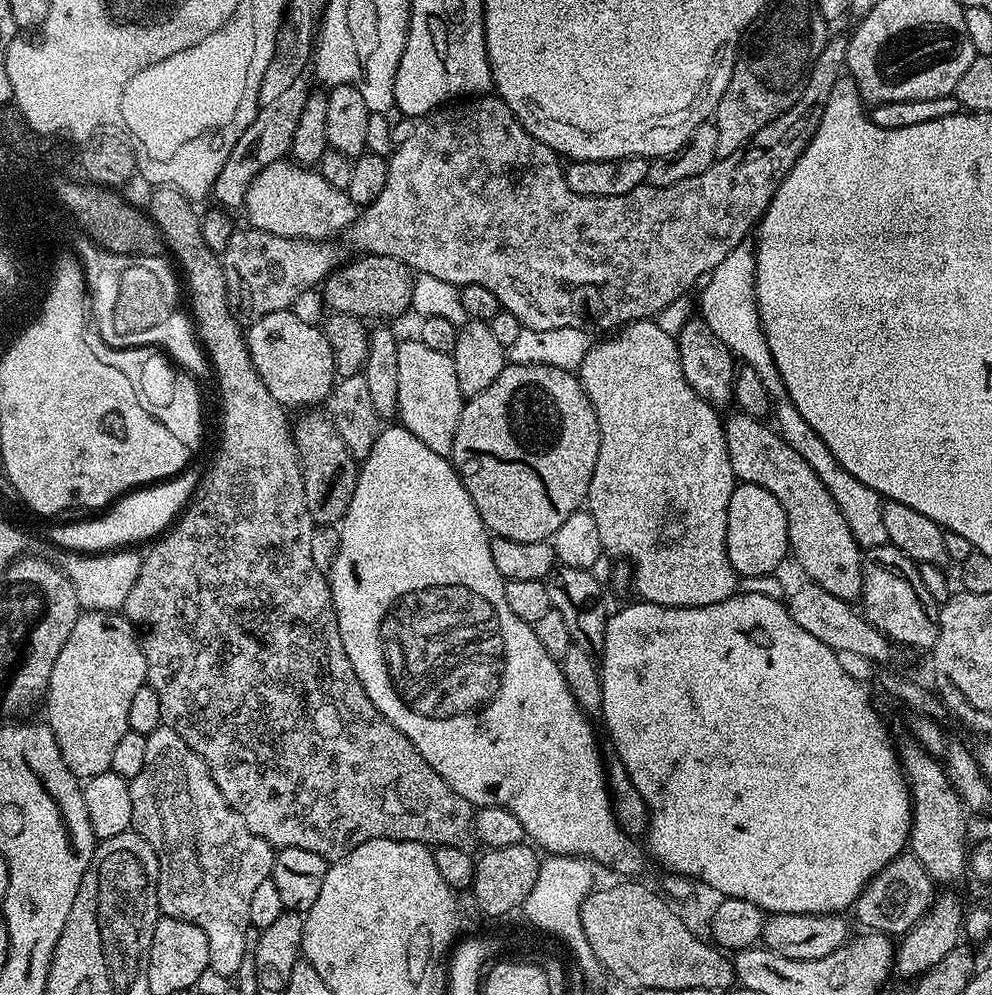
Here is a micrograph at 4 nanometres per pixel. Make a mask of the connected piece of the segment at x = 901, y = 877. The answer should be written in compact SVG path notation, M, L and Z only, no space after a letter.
M914 855L895 856L876 877L862 890L856 899L854 913L865 925L865 929L882 932L892 938L899 938L910 931L928 912L938 895L937 885Z

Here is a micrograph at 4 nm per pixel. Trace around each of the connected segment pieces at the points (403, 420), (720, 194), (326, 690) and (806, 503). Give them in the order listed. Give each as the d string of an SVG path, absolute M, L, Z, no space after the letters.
M419 338L400 340L398 346L398 413L399 423L414 438L430 446L434 454L451 457L454 430L464 409L466 397L458 390L458 374L451 355L442 350L430 350Z
M833 35L829 39L828 45L822 50L822 54L818 54L818 62L814 62L812 67L812 73L808 79L808 85L802 90L802 98L798 102L794 102L794 106L790 106L790 110L786 110L782 114L778 114L778 118L774 118L774 122L770 122L766 126L762 126L762 130L758 130L758 134L754 134L754 138L750 138L748 144L742 145L738 151L729 156L722 156L717 159L716 163L711 164L706 170L702 170L702 174L694 174L694 178L686 178L682 182L674 182L674 186L654 186L653 184L645 182L642 186L638 186L634 190L630 190L630 194L622 194L621 196L583 196L582 194L574 194L574 190L570 190L570 186L566 186L566 178L564 177L565 165L560 164L561 157L553 150L550 146L546 146L542 142L538 142L538 138L534 138L527 130L522 126L522 122L517 118L510 110L510 106L506 106L506 102L502 99L497 98L492 94L485 94L479 98L469 99L467 102L456 102L451 106L441 106L436 109L435 112L429 112L427 116L423 117L419 121L420 124L404 141L395 145L394 151L388 160L388 173L386 174L386 186L382 186L382 194L378 194L378 198L374 198L374 202L367 205L357 215L356 220L352 223L352 227L348 229L346 233L346 239L348 244L353 248L353 253L356 254L367 254L369 256L376 256L376 250L388 250L388 256L394 250L394 246L398 244L458 244L458 250L460 246L464 246L464 252L470 248L468 244L476 244L476 262L460 262L458 258L458 268L460 268L460 274L468 274L468 276L476 276L476 278L454 278L454 284L457 286L463 286L466 284L473 284L474 286L486 286L486 290L490 290L490 294L494 294L494 298L498 298L501 309L510 314L514 314L514 318L518 318L518 322L530 330L553 330L561 329L563 327L578 327L587 329L588 324L593 324L596 328L612 328L615 329L617 326L623 326L626 324L632 324L635 320L651 320L659 317L660 312L664 308L670 306L672 302L679 298L679 296L687 296L693 291L695 283L702 274L712 272L714 266L718 266L718 262L722 262L722 258L726 258L726 254L730 254L730 250L734 250L734 246L745 243L749 239L750 233L759 225L760 218L763 216L764 211L770 206L770 202L774 198L774 194L778 190L778 186L785 180L790 174L790 170L794 166L794 162L798 162L798 158L802 154L802 150L806 150L806 146L810 142L810 138L818 130L818 122L822 122L822 110L826 110L826 101L830 98L830 89L834 87L834 82L838 82L838 78L845 71L848 62L848 40L845 37Z
M156 186L151 191L152 201L149 202L148 208L146 207L146 212L154 221L156 231L162 237L166 248L172 251L170 256L182 273L182 284L186 289L187 299L188 296L192 299L190 316L195 323L199 342L206 353L207 363L211 371L212 368L216 371L216 384L220 387L221 412L220 453L217 454L216 461L213 464L211 461L207 465L190 503L183 509L179 519L151 545L153 548L148 553L143 553L140 573L134 586L130 586L130 594L126 594L126 602L122 609L123 615L138 629L148 667L146 683L152 687L154 694L158 694L158 702L162 702L162 721L167 727L175 730L178 738L182 738L182 742L186 742L186 746L190 746L190 750L194 750L194 754L198 754L202 762L206 762L210 778L214 778L218 790L222 790L222 798L226 798L228 805L240 815L242 822L246 822L250 831L258 834L258 838L272 845L273 849L310 850L329 862L340 860L346 854L350 854L350 850L362 846L362 842L370 842L374 838L405 840L429 846L445 844L471 849L474 844L473 804L462 798L462 794L455 792L436 773L434 766L430 766L430 762L426 762L426 758L418 754L410 738L406 738L406 734L398 731L378 711L374 702L370 702L362 682L358 682L358 674L354 674L354 666L350 666L350 658L346 658L332 601L332 586L329 577L325 573L323 576L316 569L316 556L312 553L314 521L310 510L306 510L300 459L296 453L296 444L292 440L290 416L284 405L276 401L274 394L266 390L258 370L254 370L248 353L245 329L242 324L240 328L241 321L234 315L233 307L228 303L221 257L206 244L206 238L202 234L201 213L196 213L197 205L176 188Z
M740 410L734 411L732 417L723 421L726 450L730 454L730 466L734 470L737 481L754 486L762 486L778 498L778 502L788 515L788 543L791 555L796 556L800 568L805 572L811 583L822 586L830 594L840 600L856 602L861 599L860 591L864 585L864 562L860 543L854 538L850 526L846 526L846 518L842 518L842 510L838 510L838 502L830 498L830 490L822 486L818 474L810 470L810 462L794 450L794 446L787 444L775 427L764 425L763 419L755 416L746 416Z

